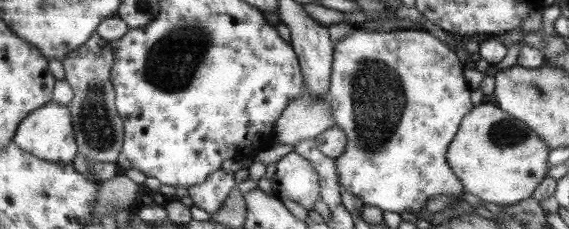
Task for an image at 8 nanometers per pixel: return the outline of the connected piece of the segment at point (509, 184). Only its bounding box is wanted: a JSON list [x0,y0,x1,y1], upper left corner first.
[447,104,549,206]

